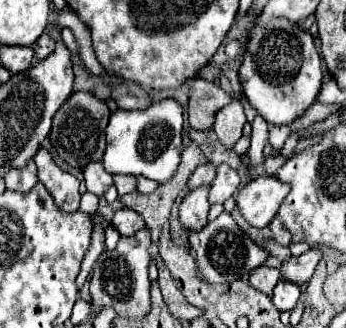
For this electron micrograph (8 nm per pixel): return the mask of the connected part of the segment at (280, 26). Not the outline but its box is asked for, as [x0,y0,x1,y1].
[239,19,323,125]

